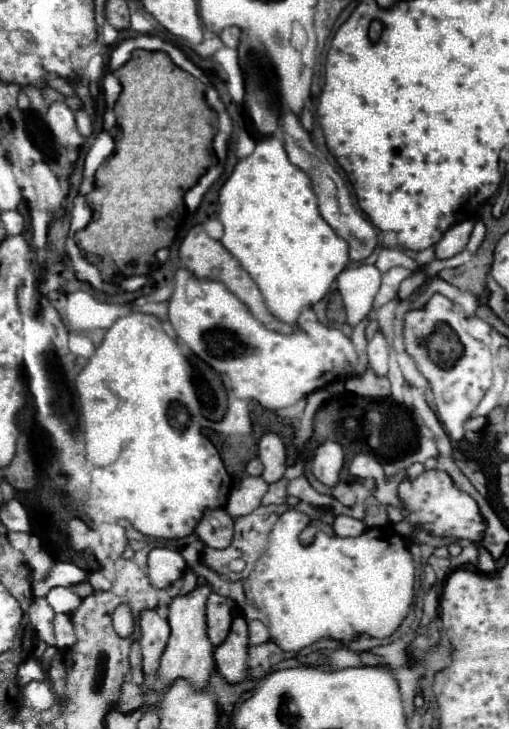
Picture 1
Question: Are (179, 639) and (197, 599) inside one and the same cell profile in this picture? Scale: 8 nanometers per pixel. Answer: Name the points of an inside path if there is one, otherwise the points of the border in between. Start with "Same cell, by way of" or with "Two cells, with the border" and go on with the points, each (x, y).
Same cell, by way of (186, 620)

